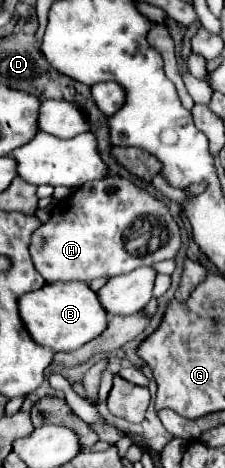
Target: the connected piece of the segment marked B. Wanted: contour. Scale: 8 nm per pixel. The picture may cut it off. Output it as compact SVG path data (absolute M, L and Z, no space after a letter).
M55 282L23 294L19 298L19 314L31 340L53 352L73 352L99 336L107 326L107 314L99 304L97 294L85 282Z

